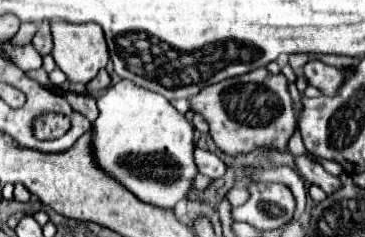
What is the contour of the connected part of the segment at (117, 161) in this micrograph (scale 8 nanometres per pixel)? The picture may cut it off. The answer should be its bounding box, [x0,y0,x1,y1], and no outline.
[92,80,198,208]

